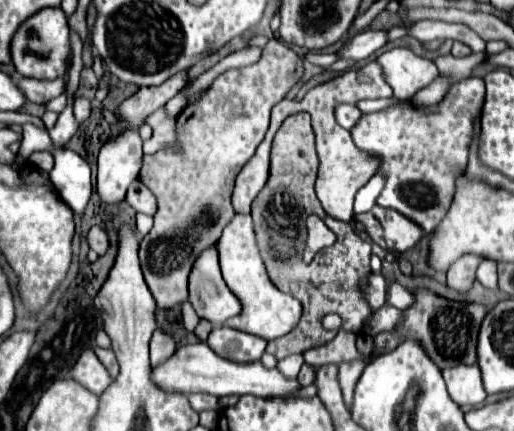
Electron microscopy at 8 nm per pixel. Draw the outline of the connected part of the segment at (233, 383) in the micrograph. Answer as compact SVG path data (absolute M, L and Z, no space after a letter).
M206 342L190 344L190 346L180 346L170 360L154 368L154 380L162 384L162 388L174 388L176 392L206 392L212 396L242 396L242 394L252 394L252 396L292 396L296 394L302 386L298 378L286 378L278 368L266 368L260 360L256 362L232 362L228 358L218 356Z

